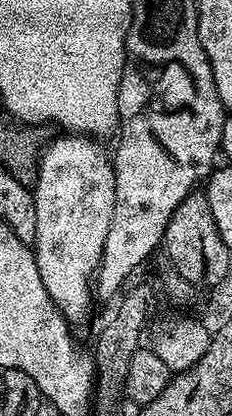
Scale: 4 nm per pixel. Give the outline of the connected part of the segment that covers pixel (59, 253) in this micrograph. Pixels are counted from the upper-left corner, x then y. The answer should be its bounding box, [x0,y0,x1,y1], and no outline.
[32,134,115,323]

